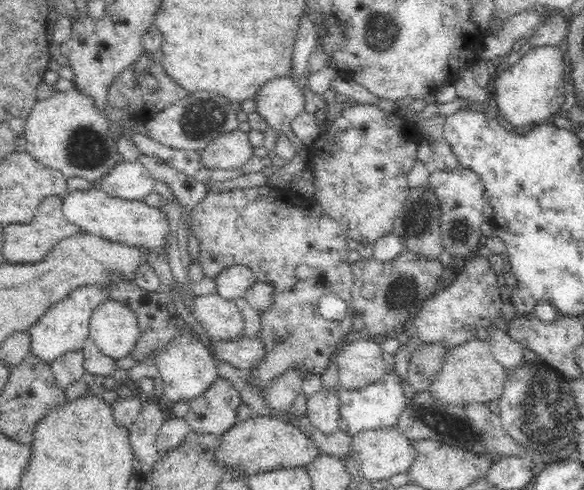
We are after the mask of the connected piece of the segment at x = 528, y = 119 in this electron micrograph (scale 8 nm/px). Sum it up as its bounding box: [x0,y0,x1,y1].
[491,46,566,129]

